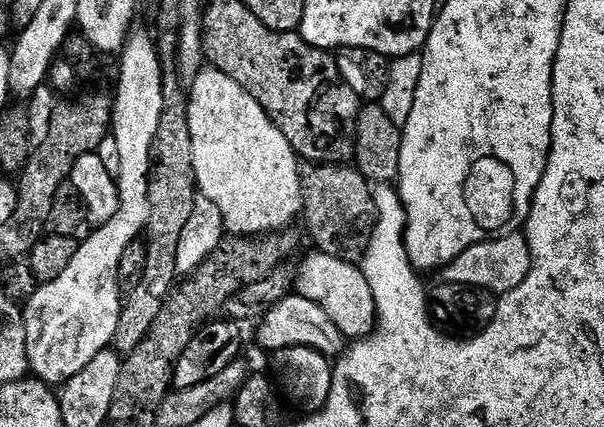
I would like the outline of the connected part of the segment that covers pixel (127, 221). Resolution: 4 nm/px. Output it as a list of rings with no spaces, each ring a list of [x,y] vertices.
[[[138,31],[128,36],[127,44],[123,46],[119,59],[119,86],[116,87],[115,93],[113,92],[113,143],[121,150],[121,171],[117,175],[119,206],[113,219],[92,228],[87,241],[85,239],[79,241],[79,250],[77,255],[73,255],[73,263],[69,263],[69,267],[65,267],[65,271],[61,271],[57,279],[42,282],[39,290],[22,306],[27,358],[31,364],[30,372],[38,380],[52,387],[62,386],[69,379],[73,379],[77,371],[85,371],[90,361],[97,359],[97,355],[112,344],[124,304],[117,279],[121,255],[125,255],[125,247],[140,240],[149,217],[152,149],[163,109],[163,64],[159,61],[159,50],[152,34],[150,37],[149,34]]]

